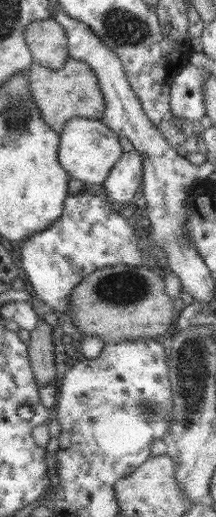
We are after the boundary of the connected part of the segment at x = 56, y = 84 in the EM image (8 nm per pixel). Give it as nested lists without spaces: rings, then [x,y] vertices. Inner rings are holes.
[[[70,58],[66,67],[60,70],[34,61],[30,68],[29,89],[44,115],[44,120],[60,134],[70,119],[87,117],[101,120],[106,116],[107,102],[99,87],[98,76],[94,68],[84,61]]]

